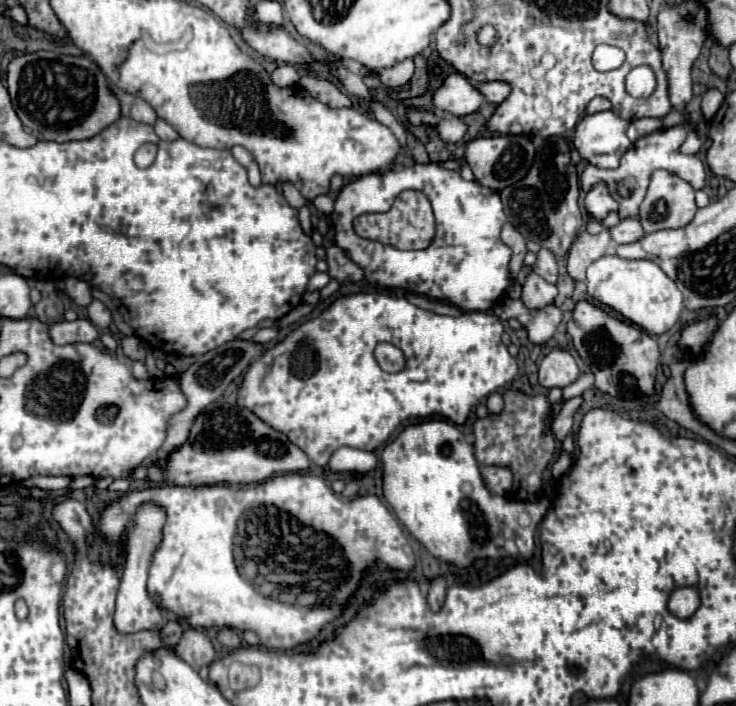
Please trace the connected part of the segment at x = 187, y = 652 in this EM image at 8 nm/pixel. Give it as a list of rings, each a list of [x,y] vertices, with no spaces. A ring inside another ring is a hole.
[[[188,628],[186,634],[178,640],[178,644],[172,648],[178,658],[182,658],[186,664],[190,664],[196,672],[202,666],[210,666],[216,658],[216,650],[212,640],[196,628]]]

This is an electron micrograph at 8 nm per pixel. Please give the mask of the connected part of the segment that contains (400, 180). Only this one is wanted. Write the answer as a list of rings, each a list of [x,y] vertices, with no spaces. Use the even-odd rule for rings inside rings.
[[[428,162],[428,164],[414,164],[408,168],[396,168],[396,170],[386,170],[382,174],[368,174],[360,176],[356,180],[350,180],[344,184],[336,198],[336,208],[332,214],[332,222],[336,228],[336,244],[348,252],[348,256],[366,270],[366,280],[378,286],[386,288],[402,288],[406,292],[422,294],[432,300],[440,300],[452,306],[458,306],[464,312],[486,312],[490,310],[498,300],[504,298],[504,290],[510,284],[510,274],[508,274],[508,260],[512,256],[512,250],[502,244],[500,240],[500,228],[506,222],[504,210],[502,210],[502,200],[498,198],[496,190],[490,190],[476,180],[466,182],[458,172],[446,170],[440,164]],[[404,190],[420,190],[428,194],[434,216],[436,216],[436,238],[432,246],[426,250],[416,250],[416,252],[404,252],[394,246],[386,246],[374,240],[366,240],[354,232],[354,218],[358,214],[366,212],[388,212],[396,196]]]

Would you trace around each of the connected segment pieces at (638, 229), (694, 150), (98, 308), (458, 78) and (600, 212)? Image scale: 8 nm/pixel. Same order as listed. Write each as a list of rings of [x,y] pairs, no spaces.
[[[624,218],[624,220],[620,220],[618,226],[610,228],[610,236],[616,244],[630,244],[630,242],[636,242],[638,238],[642,238],[644,230],[642,230],[642,224],[638,222],[638,218]]]
[[[690,130],[686,142],[682,144],[682,152],[684,152],[684,154],[692,154],[692,156],[696,156],[700,150],[702,150],[702,142],[700,142],[700,138],[694,134],[694,130]]]
[[[94,300],[90,306],[88,306],[88,318],[90,322],[100,328],[100,330],[106,330],[112,322],[112,316],[110,316],[110,310],[100,302],[100,300]]]
[[[458,72],[450,74],[434,94],[434,106],[458,118],[476,112],[482,104],[484,96],[480,94],[480,90],[474,84],[470,84],[466,76]]]
[[[598,182],[592,186],[592,190],[584,198],[584,206],[590,212],[590,216],[596,220],[602,220],[602,218],[606,218],[608,212],[618,210],[618,202],[610,194],[610,190],[604,182]]]

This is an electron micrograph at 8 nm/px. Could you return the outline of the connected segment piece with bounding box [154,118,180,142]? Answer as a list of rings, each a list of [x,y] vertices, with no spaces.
[[[158,118],[158,122],[154,124],[154,130],[156,130],[156,136],[164,142],[174,142],[176,138],[180,138],[178,132],[170,124],[166,124],[162,118]]]

